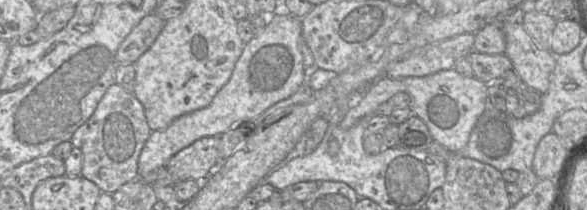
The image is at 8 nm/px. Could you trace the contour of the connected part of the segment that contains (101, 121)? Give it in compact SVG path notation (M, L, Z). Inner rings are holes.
M117 83L111 85L93 115L76 130L70 140L83 153L81 175L106 193L114 193L122 185L139 178L139 156L151 132L144 107L134 93Z

